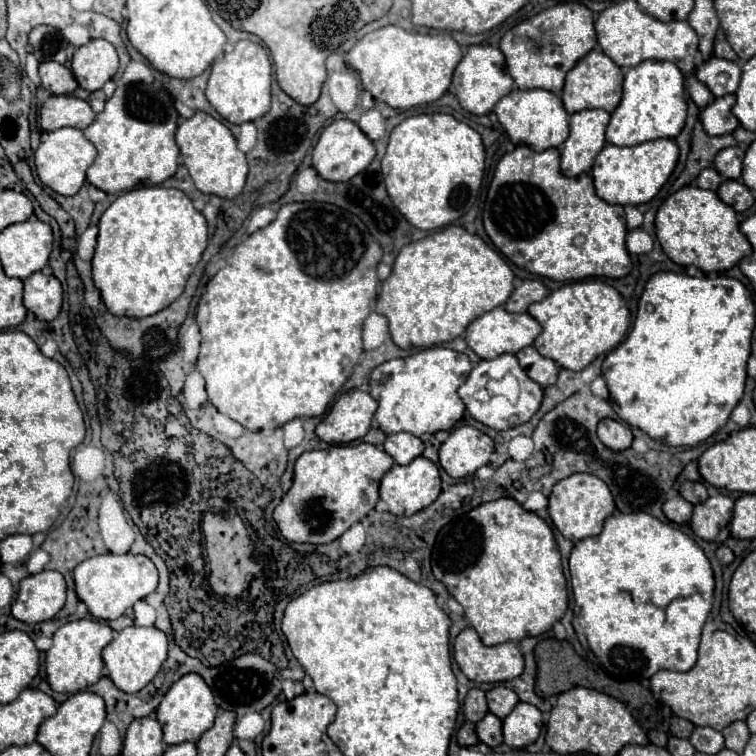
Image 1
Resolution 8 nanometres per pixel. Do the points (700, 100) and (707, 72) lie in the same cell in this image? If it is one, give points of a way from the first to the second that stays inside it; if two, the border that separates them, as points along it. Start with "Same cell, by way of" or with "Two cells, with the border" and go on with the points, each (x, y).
Two cells, with the border (694, 73), (695, 76), (698, 78), (698, 81), (706, 85), (706, 87), (714, 94), (715, 98)

